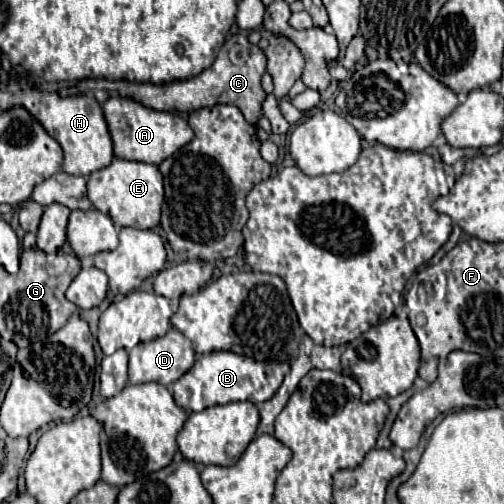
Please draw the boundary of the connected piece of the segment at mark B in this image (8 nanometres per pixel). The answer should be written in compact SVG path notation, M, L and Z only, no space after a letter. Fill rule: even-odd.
M218 351L218 353L200 355L196 363L176 383L172 383L170 389L174 401L186 413L202 411L204 407L212 407L212 405L226 405L232 401L262 403L276 393L288 371L290 371L290 363L282 363L282 361L256 363L254 359L244 359L242 355L232 355L230 351Z

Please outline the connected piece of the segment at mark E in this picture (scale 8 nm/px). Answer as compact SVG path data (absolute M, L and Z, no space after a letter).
M114 159L106 169L94 171L88 177L88 199L92 205L108 215L116 227L154 229L160 223L160 209L164 203L164 181L158 165Z

